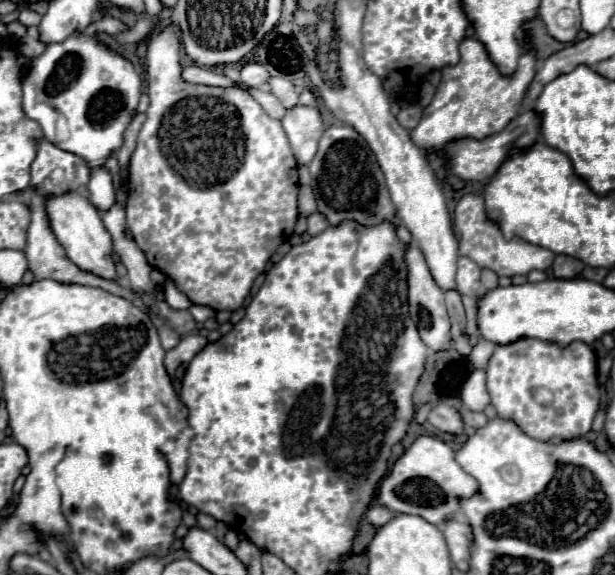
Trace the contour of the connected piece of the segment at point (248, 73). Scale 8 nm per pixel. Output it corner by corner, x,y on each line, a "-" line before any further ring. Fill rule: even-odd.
245,63
241,67
241,83
251,85
251,87
257,87
257,85
265,83
269,75
271,73
261,63

